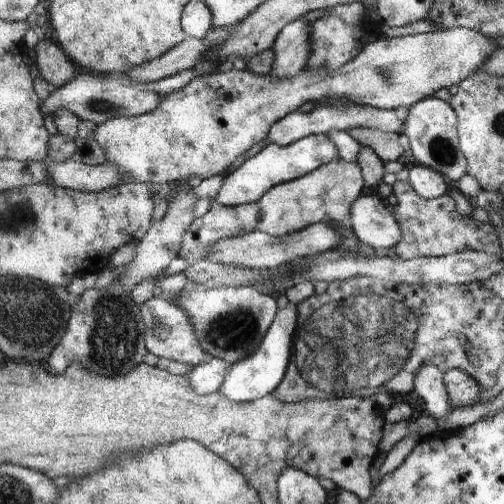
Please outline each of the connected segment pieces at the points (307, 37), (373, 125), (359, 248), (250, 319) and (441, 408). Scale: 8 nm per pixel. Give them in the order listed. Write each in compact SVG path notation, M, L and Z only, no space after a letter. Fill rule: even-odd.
M292 21L280 29L272 46L275 57L269 75L277 79L292 78L306 68L311 48L311 24Z
M325 101L324 104L315 106L310 113L305 114L294 111L290 115L284 116L283 119L280 119L270 128L267 138L271 143L280 147L287 147L308 135L329 135L331 132L338 130L348 132L351 128L358 127L402 134L403 122L396 115L396 110L375 109L368 105L336 104L334 101Z
M397 180L393 185L393 194L396 195L397 204L395 209L390 208L396 222L401 230L400 240L392 248L370 249L362 244L356 233L350 227L344 227L338 223L330 223L332 227L337 229L341 236L341 246L338 251L330 250L316 256L318 260L326 260L328 257L333 257L334 260L338 257L346 255L360 255L372 257L392 257L393 259L415 259L416 257L443 257L457 252L467 250L484 251L498 256L500 254L500 242L496 236L494 226L486 222L478 222L473 217L462 218L456 208L454 208L454 200L450 198L448 193L443 194L435 199L426 199L421 197L413 188L411 181Z
M187 282L177 296L171 297L171 302L189 316L195 335L210 358L224 359L230 365L248 358L262 346L277 315L274 294L262 294L250 285L208 288L203 283Z
M424 365L420 368L415 378L415 389L416 394L425 402L427 414L436 420L452 409L443 372L437 366Z

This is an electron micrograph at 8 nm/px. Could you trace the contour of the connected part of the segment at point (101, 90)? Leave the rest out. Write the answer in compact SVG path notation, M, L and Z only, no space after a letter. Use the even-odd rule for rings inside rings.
M190 69L153 83L145 83L131 79L129 75L120 76L120 78L110 78L108 75L93 73L77 74L70 82L54 89L54 92L44 99L44 116L47 117L48 127L53 135L54 132L57 132L53 114L60 109L69 110L80 120L90 120L96 125L106 123L108 119L115 119L119 116L135 117L154 111L166 96L182 90L196 76L198 74L193 72L193 69Z

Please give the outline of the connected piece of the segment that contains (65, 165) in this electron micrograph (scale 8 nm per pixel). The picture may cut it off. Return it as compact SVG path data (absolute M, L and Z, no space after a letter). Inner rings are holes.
M73 158L64 162L45 160L45 165L50 183L77 191L100 192L123 182L117 166L108 160L96 166L75 161Z

